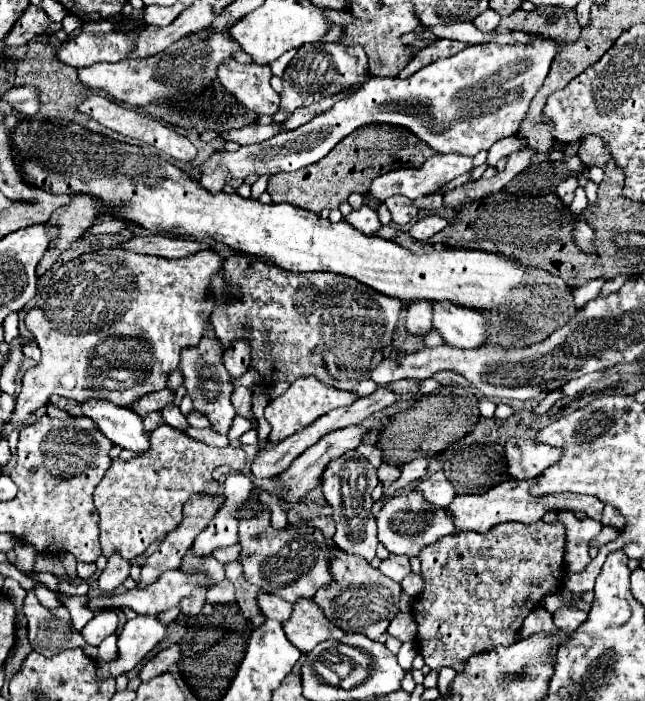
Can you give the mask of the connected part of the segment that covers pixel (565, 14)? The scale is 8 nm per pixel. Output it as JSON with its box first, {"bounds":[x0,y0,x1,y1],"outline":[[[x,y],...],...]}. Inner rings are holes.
{"bounds":[498,6,582,42],"outline":[[[538,6],[536,10],[532,12],[526,12],[526,10],[516,10],[512,12],[510,16],[502,18],[498,30],[522,30],[522,32],[534,32],[534,34],[548,34],[550,38],[564,38],[564,42],[574,42],[582,28],[576,20],[576,10],[574,8],[560,8],[560,6]]]}

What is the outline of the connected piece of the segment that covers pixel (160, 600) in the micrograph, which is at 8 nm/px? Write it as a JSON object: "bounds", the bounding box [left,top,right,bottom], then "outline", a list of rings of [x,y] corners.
{"bounds":[88,570,214,614],"outline":[[[166,570],[166,572],[164,572],[156,582],[152,582],[150,586],[136,584],[134,588],[126,590],[124,594],[90,598],[90,600],[88,600],[88,608],[90,608],[90,610],[102,610],[102,608],[122,608],[122,606],[128,606],[128,608],[132,608],[132,610],[138,612],[138,614],[160,614],[160,612],[166,612],[166,610],[172,608],[172,606],[178,606],[184,596],[190,596],[190,594],[196,592],[198,588],[210,590],[212,586],[214,586],[214,582],[212,582],[212,578],[206,576],[206,574],[184,574],[184,572],[180,572],[180,570]]]}

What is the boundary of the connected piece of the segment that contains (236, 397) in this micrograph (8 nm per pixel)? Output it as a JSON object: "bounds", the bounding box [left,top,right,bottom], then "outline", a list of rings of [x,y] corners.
{"bounds":[232,386,258,428],"outline":[[[236,386],[236,390],[234,390],[234,394],[232,394],[232,404],[234,404],[234,408],[236,408],[236,414],[240,414],[240,416],[244,416],[244,418],[252,418],[250,422],[252,422],[252,426],[256,428],[258,426],[258,422],[256,422],[256,418],[252,416],[252,391],[248,388],[244,388],[244,386]]]}

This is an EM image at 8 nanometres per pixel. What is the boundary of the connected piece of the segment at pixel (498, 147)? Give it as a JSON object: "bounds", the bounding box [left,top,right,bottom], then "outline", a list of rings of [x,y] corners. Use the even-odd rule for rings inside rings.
{"bounds":[488,136,520,166],"outline":[[[508,136],[508,138],[504,138],[504,140],[498,140],[488,152],[488,164],[492,164],[492,166],[496,166],[496,162],[500,160],[500,158],[504,158],[504,156],[510,156],[514,150],[518,150],[520,148],[520,138],[518,136]]]}

